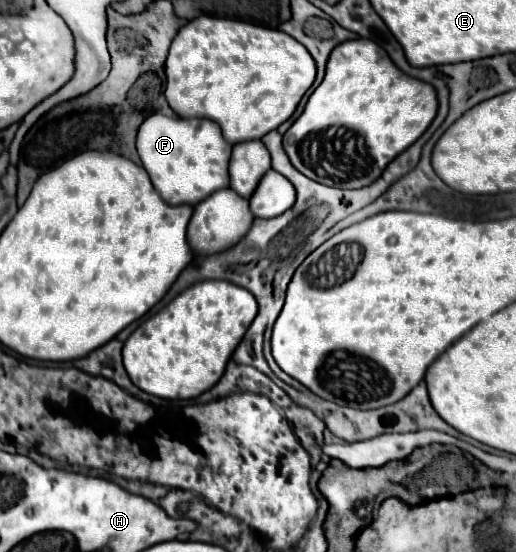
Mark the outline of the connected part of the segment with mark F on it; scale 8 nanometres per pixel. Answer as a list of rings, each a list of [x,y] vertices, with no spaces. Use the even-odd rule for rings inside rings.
[[[152,114],[138,130],[136,150],[154,188],[172,206],[196,206],[214,190],[228,188],[228,160],[232,146],[222,138],[220,126],[212,120]]]

